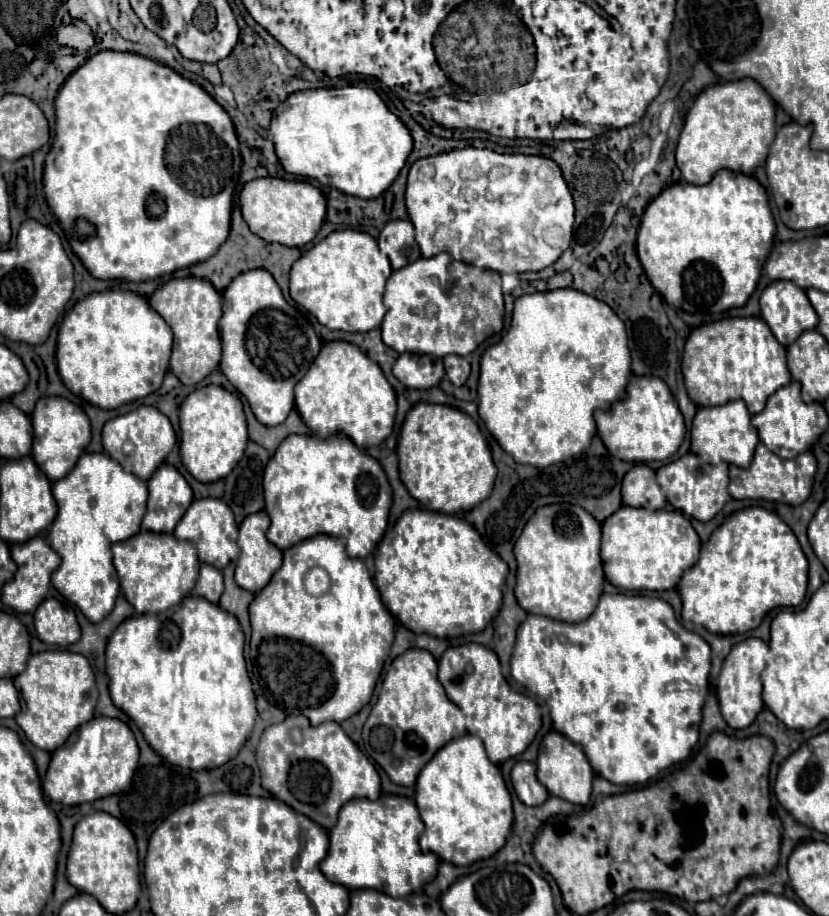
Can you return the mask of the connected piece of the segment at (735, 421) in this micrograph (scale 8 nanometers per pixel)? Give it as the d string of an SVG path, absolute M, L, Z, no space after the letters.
M732 400L722 406L706 406L698 408L694 422L692 422L692 452L700 456L708 464L716 464L724 460L726 464L734 464L740 468L748 468L754 450L758 444L758 434L750 424L750 412L742 400Z

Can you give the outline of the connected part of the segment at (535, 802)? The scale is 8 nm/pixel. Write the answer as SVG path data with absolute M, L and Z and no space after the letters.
M518 762L512 768L512 786L526 806L540 806L548 798L548 790L536 778L534 762Z

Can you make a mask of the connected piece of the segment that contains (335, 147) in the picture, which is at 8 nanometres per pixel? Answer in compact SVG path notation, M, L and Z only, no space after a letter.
M344 86L290 94L274 112L272 142L288 174L312 178L356 198L378 198L400 174L412 152L412 136L372 88Z

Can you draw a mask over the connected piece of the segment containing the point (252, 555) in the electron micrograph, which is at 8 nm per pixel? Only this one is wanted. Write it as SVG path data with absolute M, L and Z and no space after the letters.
M256 512L240 524L240 558L236 562L236 584L248 592L260 592L280 568L282 550L266 540L270 518L266 512Z

